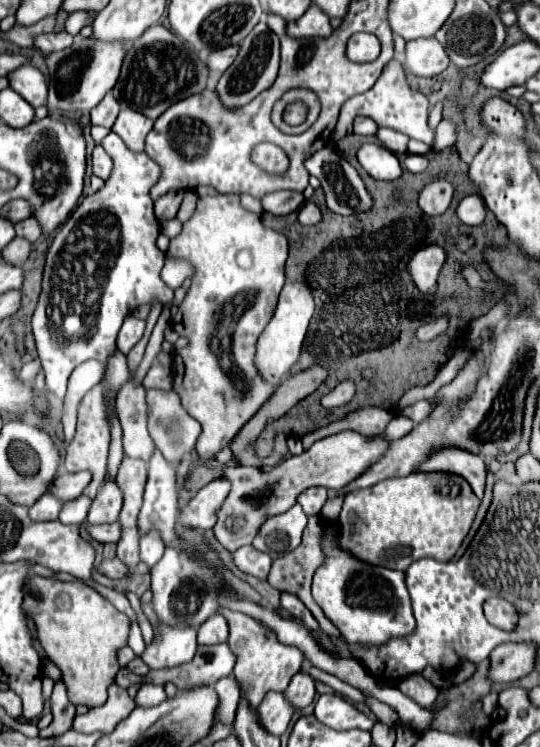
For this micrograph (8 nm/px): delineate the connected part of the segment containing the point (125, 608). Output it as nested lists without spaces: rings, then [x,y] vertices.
[[[94,582],[88,585],[95,588],[102,596],[107,598],[120,612],[126,614],[130,620],[138,623],[135,611],[131,607],[130,602],[125,595],[115,591],[114,589],[101,586]]]

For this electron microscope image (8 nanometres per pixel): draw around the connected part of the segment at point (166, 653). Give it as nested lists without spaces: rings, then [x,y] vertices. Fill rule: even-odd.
[[[141,602],[141,610],[153,626],[153,640],[143,652],[143,660],[149,668],[157,670],[189,662],[197,646],[197,628],[173,628],[173,624],[161,624],[151,602]]]

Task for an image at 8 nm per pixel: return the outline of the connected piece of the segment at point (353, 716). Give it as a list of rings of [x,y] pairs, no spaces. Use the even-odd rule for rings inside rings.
[[[323,694],[319,696],[315,704],[315,716],[323,724],[335,728],[335,730],[347,730],[347,728],[359,728],[359,730],[371,730],[373,718],[355,706],[351,706],[345,698],[339,694]]]

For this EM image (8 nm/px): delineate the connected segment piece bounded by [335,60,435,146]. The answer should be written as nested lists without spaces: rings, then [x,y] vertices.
[[[391,60],[391,62],[385,66],[383,74],[379,76],[379,80],[375,82],[375,86],[373,86],[369,92],[361,94],[361,96],[353,96],[353,98],[341,108],[341,116],[339,116],[339,122],[337,122],[337,128],[335,128],[335,138],[337,138],[337,140],[351,132],[351,126],[353,126],[355,116],[369,116],[369,118],[373,118],[379,126],[393,128],[393,130],[397,130],[397,132],[407,134],[409,138],[415,138],[415,140],[421,140],[421,142],[433,146],[435,130],[429,128],[429,100],[427,100],[421,92],[413,92],[413,90],[407,86],[403,66],[401,66],[401,62],[397,62],[397,60]]]

